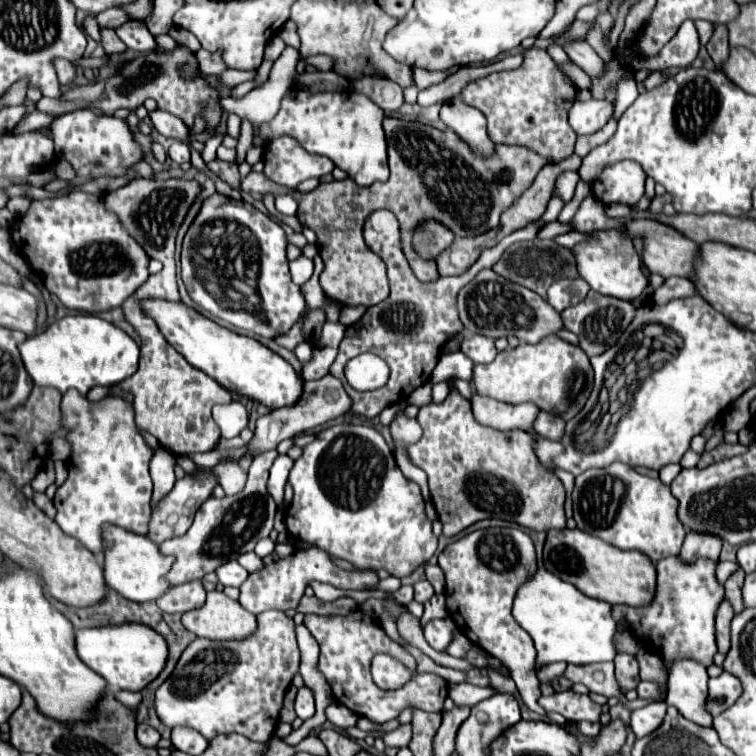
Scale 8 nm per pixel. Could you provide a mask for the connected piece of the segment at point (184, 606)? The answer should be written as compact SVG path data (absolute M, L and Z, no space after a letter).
M194 580L194 582L186 582L170 588L164 596L156 600L156 604L162 612L184 614L188 610L202 606L204 600L206 600L206 590L202 586L202 580Z

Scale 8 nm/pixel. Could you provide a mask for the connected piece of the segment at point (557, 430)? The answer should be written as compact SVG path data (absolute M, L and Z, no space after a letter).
M540 412L536 422L534 422L534 430L542 436L542 438L548 438L548 440L558 440L564 436L564 426L566 422L558 416L550 416L546 412Z

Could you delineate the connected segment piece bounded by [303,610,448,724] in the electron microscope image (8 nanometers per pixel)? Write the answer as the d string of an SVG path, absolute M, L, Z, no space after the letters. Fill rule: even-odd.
M352 612L348 616L323 616L318 614L306 614L304 616L304 626L310 630L310 634L316 638L320 644L320 672L326 676L328 684L332 686L334 698L338 698L340 704L350 708L354 714L368 718L374 724L384 724L392 718L398 718L398 714L414 706L426 712L442 712L444 700L448 696L448 682L442 680L440 676L434 674L418 674L416 672L416 662L414 658L396 642L392 642L386 632L374 624L376 618L366 614L366 612ZM374 654L390 654L398 662L406 664L410 670L412 678L400 686L398 690L378 690L372 674L370 674L370 662Z

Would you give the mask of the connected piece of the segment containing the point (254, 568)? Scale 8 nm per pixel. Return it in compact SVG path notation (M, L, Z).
M246 552L246 554L242 554L242 556L238 558L238 562L240 562L248 572L258 572L258 570L264 568L264 562L262 562L262 558L256 556L256 552Z

